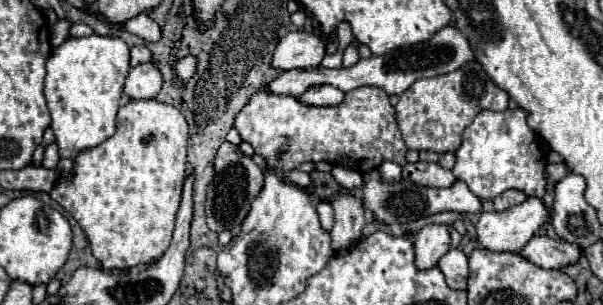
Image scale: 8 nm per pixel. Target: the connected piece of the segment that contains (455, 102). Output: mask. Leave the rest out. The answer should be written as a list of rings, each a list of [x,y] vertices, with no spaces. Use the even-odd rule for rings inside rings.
[[[473,60],[455,72],[417,80],[409,90],[405,90],[399,96],[399,104],[395,106],[395,112],[407,148],[455,152],[455,148],[459,148],[461,144],[463,130],[473,122],[473,118],[481,110],[503,112],[507,108],[507,102],[509,102],[509,94],[501,90],[485,74],[483,66],[477,60]],[[463,84],[465,84],[465,94],[463,94]]]

